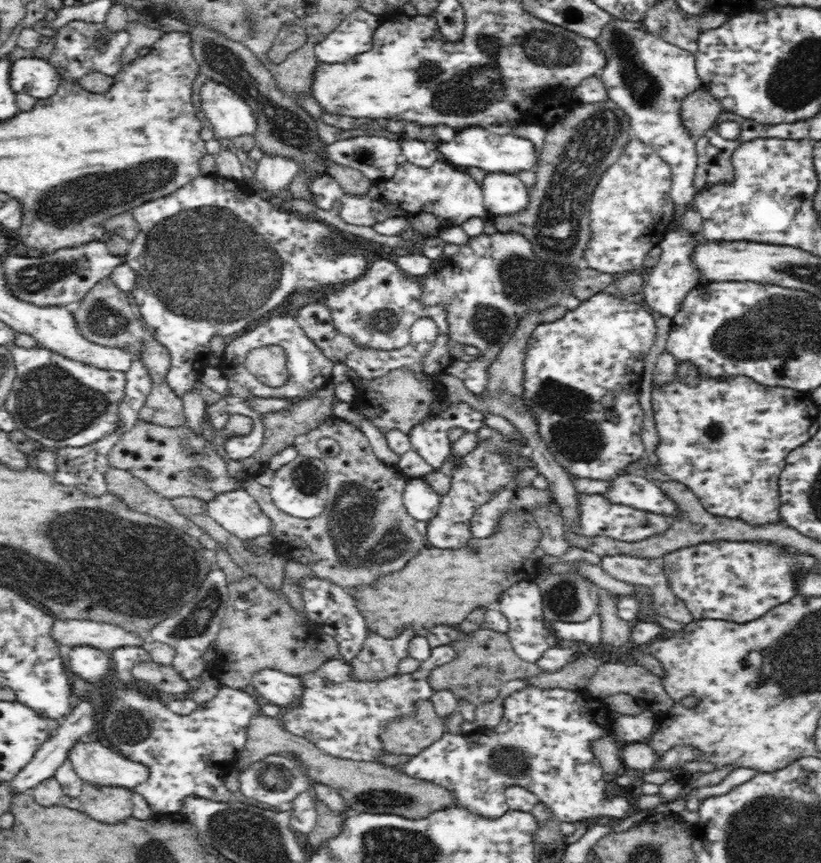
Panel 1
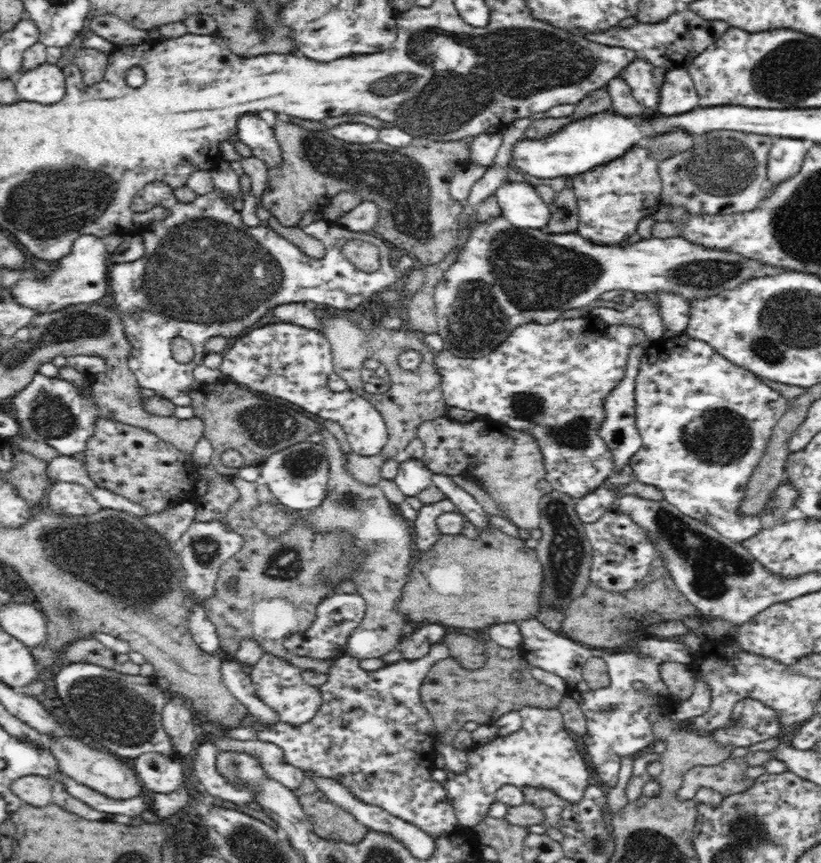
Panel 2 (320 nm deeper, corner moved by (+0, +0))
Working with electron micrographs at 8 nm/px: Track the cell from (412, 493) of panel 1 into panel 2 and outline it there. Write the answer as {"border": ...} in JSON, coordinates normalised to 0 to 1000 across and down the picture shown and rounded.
{"border":[[[495,532],[485,537],[480,557],[495,575],[507,575],[527,561],[526,550],[527,547],[514,533]]]}

